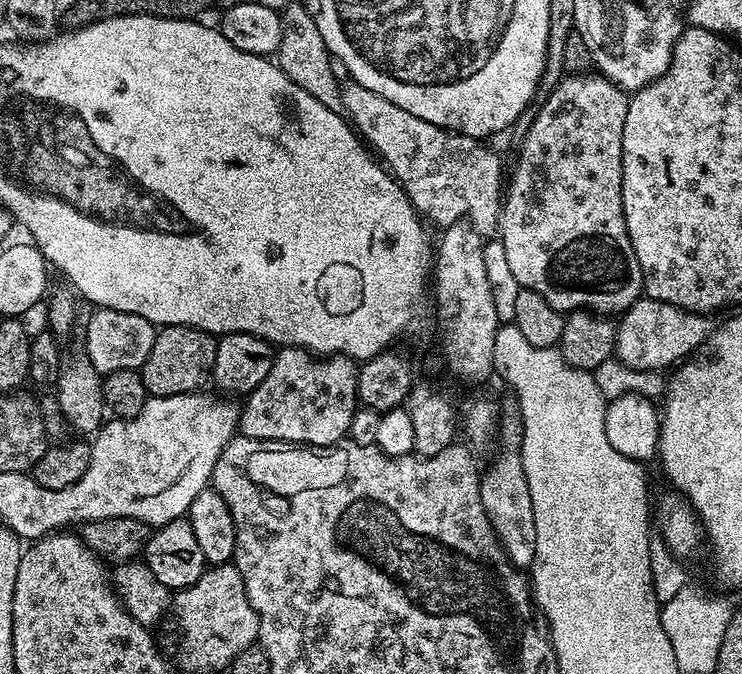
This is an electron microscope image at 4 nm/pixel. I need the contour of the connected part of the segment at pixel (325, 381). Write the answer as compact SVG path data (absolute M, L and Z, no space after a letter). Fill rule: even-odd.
M281 347L276 353L276 361L274 366L270 366L270 374L268 375L266 386L261 386L254 391L247 393L245 404L240 408L240 423L238 425L239 435L249 436L251 440L280 440L283 444L307 444L313 448L330 448L339 445L341 441L349 435L351 419L354 418L358 409L358 401L356 399L356 373L358 371L357 361L351 356L337 354L335 356L319 357L313 353L307 352L305 348L285 348Z

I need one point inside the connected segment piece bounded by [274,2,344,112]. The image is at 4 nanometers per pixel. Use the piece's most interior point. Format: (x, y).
(305, 59)

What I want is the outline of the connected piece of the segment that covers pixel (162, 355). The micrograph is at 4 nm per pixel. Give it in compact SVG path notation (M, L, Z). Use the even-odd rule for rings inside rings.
M169 324L161 327L154 338L154 346L150 346L150 358L138 369L145 384L148 396L173 396L195 392L200 384L212 375L212 367L216 365L217 337L210 332L203 332L190 326Z

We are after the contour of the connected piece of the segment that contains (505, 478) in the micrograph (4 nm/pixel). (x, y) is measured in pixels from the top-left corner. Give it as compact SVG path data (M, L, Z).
M501 415L498 420L498 440L501 452L492 460L488 472L483 473L480 482L482 506L490 518L490 526L508 556L509 562L521 570L531 569L534 562L534 506L530 502L530 486L522 470L520 457L520 433L522 425L519 415Z

